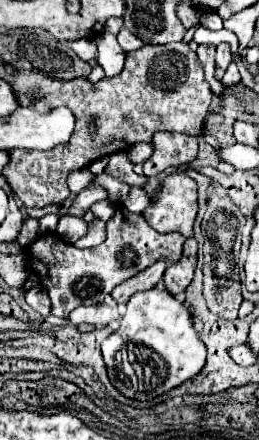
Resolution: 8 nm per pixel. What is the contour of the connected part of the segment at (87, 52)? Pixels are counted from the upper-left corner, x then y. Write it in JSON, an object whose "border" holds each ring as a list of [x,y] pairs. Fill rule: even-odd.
{"border":[[[81,38],[81,40],[75,40],[71,42],[71,48],[75,50],[75,54],[79,58],[83,58],[85,62],[91,62],[95,56],[97,56],[97,44],[93,38]]]}

